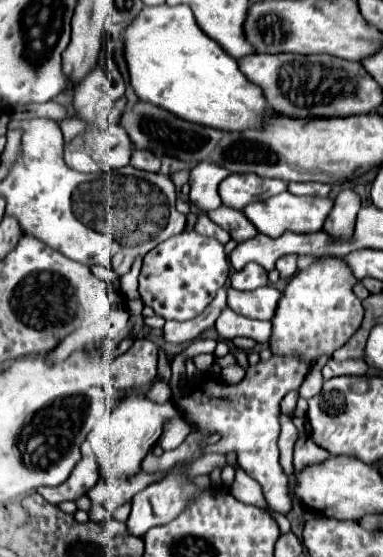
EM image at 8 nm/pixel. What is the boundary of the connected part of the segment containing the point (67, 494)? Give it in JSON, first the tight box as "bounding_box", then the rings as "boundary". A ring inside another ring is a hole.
{"bounding_box":[37,457,99,505],"boundary":[[[83,457],[69,479],[61,483],[59,487],[41,487],[37,493],[49,501],[51,505],[59,505],[61,501],[77,501],[81,495],[85,495],[95,483],[99,481],[97,473],[97,459],[95,457]]]}

